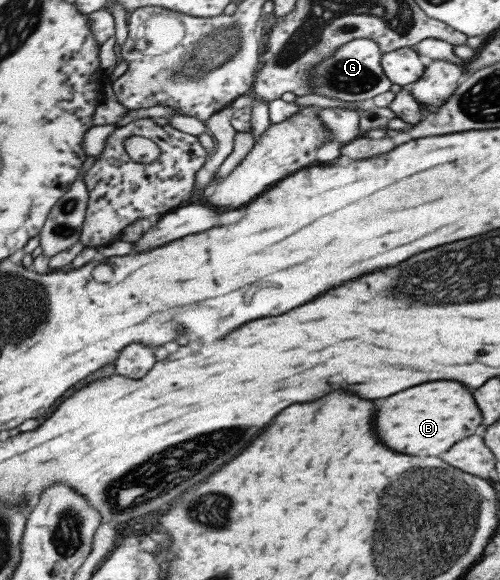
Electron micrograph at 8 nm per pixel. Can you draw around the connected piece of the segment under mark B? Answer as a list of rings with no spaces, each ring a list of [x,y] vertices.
[[[453,380],[417,384],[417,388],[375,400],[375,408],[375,432],[379,440],[387,448],[411,456],[437,456],[457,440],[471,436],[481,424],[481,414],[471,394]]]

